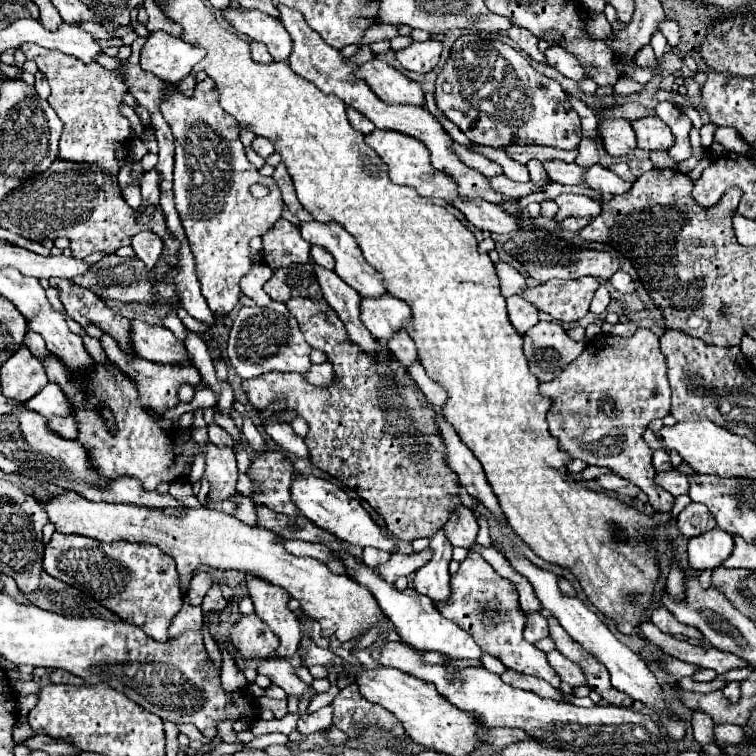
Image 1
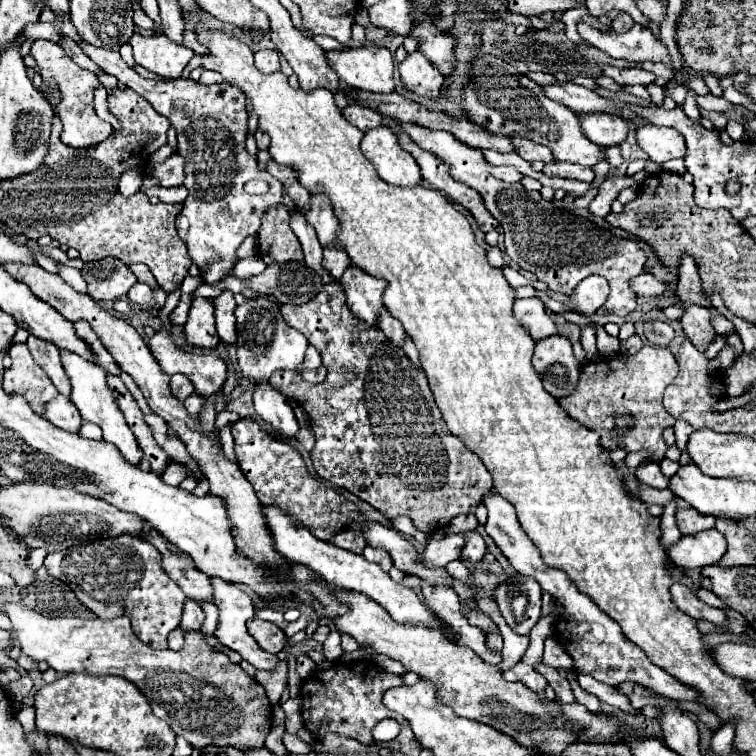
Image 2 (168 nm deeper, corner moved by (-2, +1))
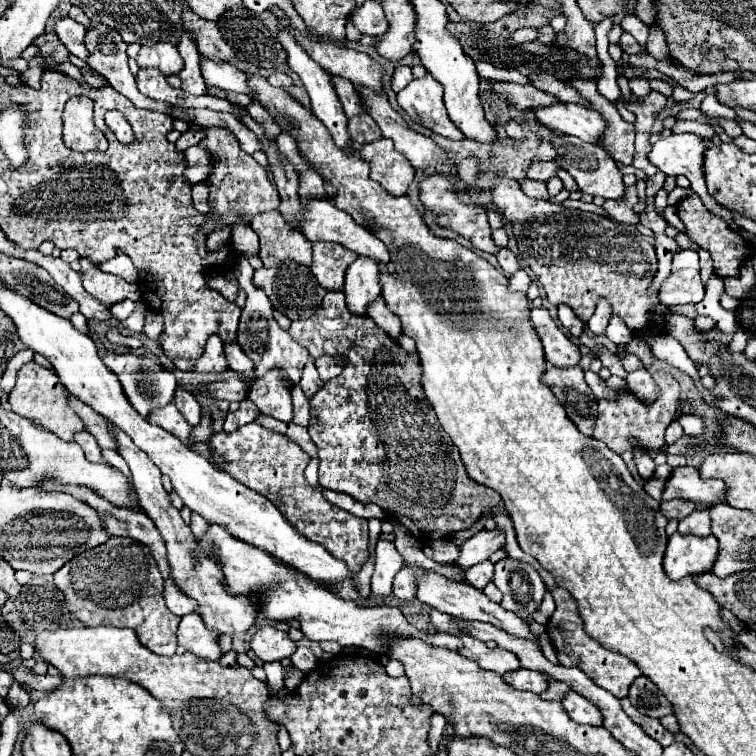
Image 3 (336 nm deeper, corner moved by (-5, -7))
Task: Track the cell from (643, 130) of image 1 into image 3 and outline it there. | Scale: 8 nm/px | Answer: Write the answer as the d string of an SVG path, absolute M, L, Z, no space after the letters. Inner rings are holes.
M673 133L673 135L669 135L667 139L661 139L661 141L657 141L657 143L653 145L653 149L651 149L651 153L649 153L649 161L651 161L659 171L663 171L665 175L685 175L685 177L691 181L693 191L703 199L703 204L710 213L723 218L727 223L737 225L732 219L730 211L722 208L714 199L711 199L709 193L707 193L707 189L705 189L703 157L705 157L705 151L707 151L707 149L709 149L709 147L707 147L707 141L705 141L703 137L699 137L699 135L693 135L693 133L675 135L675 133Z

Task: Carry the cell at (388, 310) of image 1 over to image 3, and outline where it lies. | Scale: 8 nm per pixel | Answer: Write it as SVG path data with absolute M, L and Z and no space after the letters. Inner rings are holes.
M357 257L349 265L345 279L345 295L349 311L353 315L365 315L367 303L375 301L381 295L379 267L373 259Z

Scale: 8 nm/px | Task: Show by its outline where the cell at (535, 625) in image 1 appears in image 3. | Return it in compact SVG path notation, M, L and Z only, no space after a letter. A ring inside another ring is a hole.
M511 557L495 563L493 583L503 591L501 605L527 621L531 621L531 613L537 611L547 591L541 575L529 563Z

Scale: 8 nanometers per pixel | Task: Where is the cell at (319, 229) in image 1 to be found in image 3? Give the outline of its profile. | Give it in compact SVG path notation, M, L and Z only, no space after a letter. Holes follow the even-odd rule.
M307 169L299 173L299 197L303 201L311 197L317 197L317 199L327 197L325 187L323 187L323 177L315 169Z

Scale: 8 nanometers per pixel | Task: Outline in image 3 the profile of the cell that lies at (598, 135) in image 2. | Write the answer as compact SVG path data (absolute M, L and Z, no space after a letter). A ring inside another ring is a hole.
M553 103L535 107L535 119L561 135L573 135L587 143L597 143L605 131L605 121L593 109L577 103Z

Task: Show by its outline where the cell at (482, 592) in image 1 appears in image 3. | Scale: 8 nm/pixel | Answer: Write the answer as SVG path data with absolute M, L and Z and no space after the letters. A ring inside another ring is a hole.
M571 691L567 699L563 701L563 707L567 709L569 717L581 725L593 725L593 727L603 727L603 717L599 707L595 707L591 701L581 697L579 693Z

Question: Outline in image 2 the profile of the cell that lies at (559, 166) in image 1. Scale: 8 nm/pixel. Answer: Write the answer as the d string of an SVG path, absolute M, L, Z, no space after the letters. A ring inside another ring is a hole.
M512 137L512 143L518 147L520 157L526 159L526 161L544 161L544 163L554 163L556 161L552 151L544 145L532 143L532 141L522 139L522 137Z

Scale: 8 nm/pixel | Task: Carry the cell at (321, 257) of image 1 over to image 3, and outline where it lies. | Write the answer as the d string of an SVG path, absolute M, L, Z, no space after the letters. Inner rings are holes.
M313 243L313 265L311 271L319 285L327 291L341 291L347 267L353 263L353 251L339 247L339 243Z

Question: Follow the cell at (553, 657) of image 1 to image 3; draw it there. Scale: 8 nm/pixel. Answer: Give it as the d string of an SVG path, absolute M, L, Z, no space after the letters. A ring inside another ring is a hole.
M625 697L625 699L621 699L621 707L623 707L623 711L631 717L631 721L635 723L635 725L639 725L647 735L651 735L661 747L669 747L671 743L673 743L673 739L675 739L675 735L673 733L669 733L657 719L651 719L651 717L645 717L643 713L639 713L639 711L635 711L635 707L631 707L631 703L629 703L629 699Z

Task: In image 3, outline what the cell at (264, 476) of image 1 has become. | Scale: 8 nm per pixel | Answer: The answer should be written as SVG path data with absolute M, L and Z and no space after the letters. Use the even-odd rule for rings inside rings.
M253 421L239 427L233 433L225 431L213 433L209 447L217 455L217 459L213 461L215 467L229 473L235 481L243 483L245 487L251 487L253 491L267 497L303 537L307 537L313 543L319 543L333 557L343 559L353 577L367 563L369 559L367 519L359 519L349 511L339 509L307 483L303 471L309 463L309 455L301 451L299 445L293 443L287 435L265 429L263 425Z

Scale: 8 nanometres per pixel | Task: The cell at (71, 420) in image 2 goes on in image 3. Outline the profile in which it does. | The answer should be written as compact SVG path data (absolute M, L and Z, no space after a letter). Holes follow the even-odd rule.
M83 431L83 433L75 435L75 443L83 449L83 453L85 453L85 457L87 457L89 461L93 461L93 463L105 463L105 461L103 461L103 455L101 455L101 447L99 447L99 443L95 441L93 435L89 435L87 431Z

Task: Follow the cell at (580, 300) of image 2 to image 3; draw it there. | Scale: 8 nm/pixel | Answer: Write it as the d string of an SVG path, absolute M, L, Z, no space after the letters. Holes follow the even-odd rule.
M599 301L599 307L595 309L595 315L587 321L587 327L593 335L605 335L605 327L609 323L611 309L607 307L607 301Z

